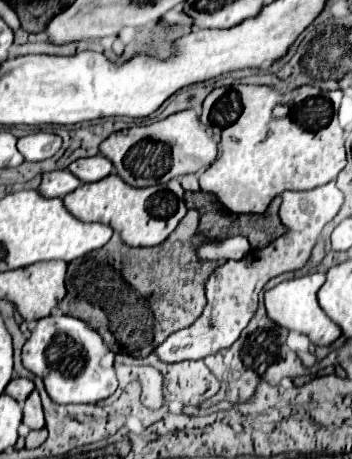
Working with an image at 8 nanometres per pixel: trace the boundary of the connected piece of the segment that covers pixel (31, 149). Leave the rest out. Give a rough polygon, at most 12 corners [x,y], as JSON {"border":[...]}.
{"border":[[48,132],[28,134],[18,140],[26,162],[52,158],[62,138]]}

